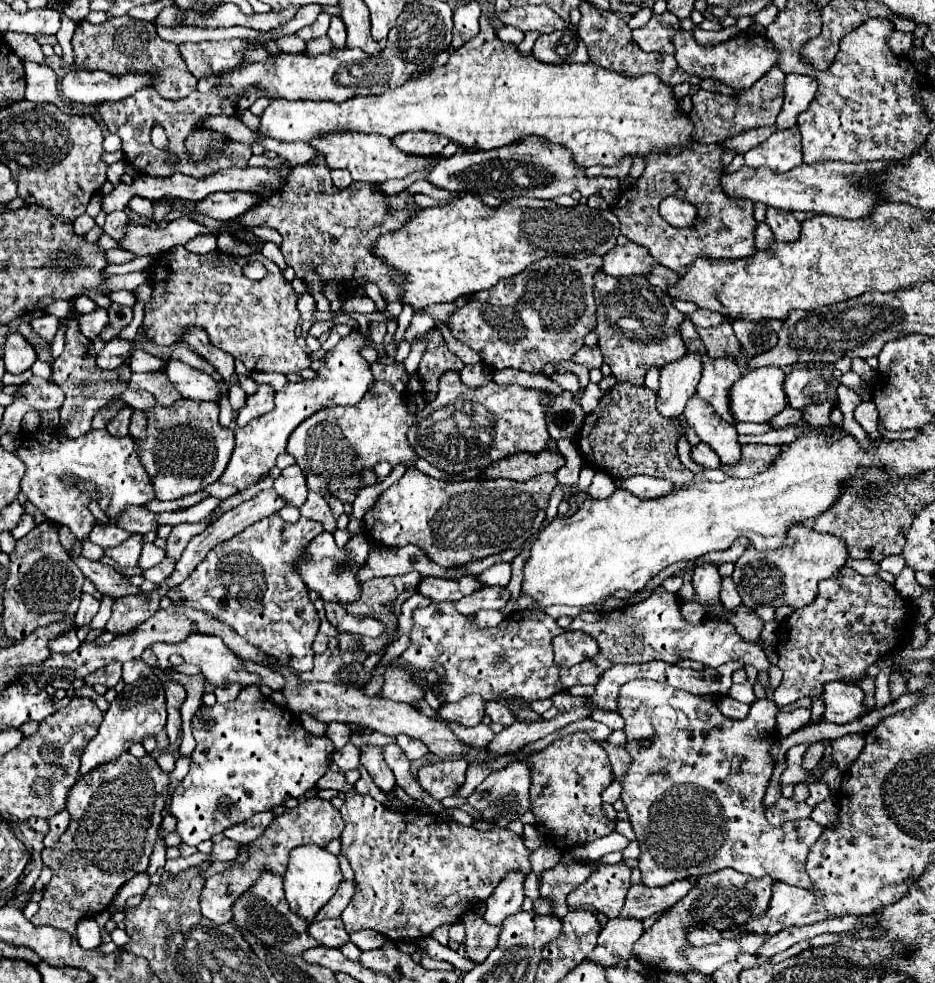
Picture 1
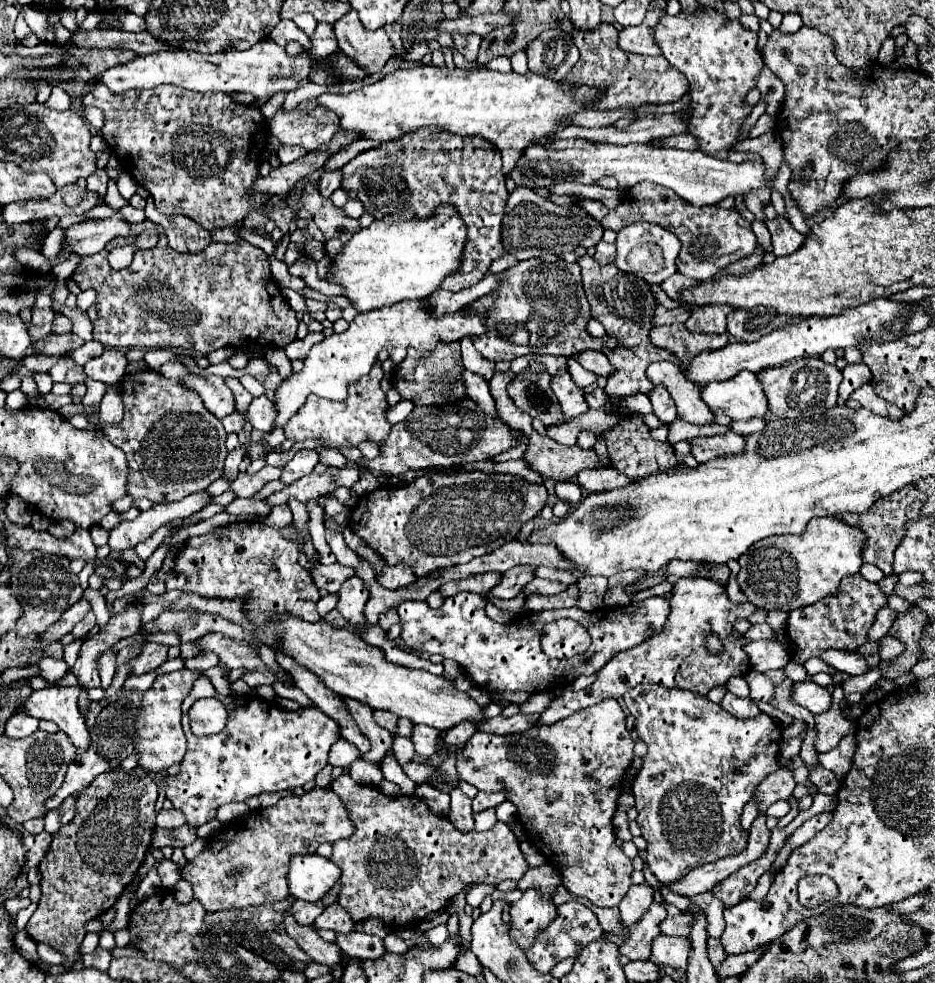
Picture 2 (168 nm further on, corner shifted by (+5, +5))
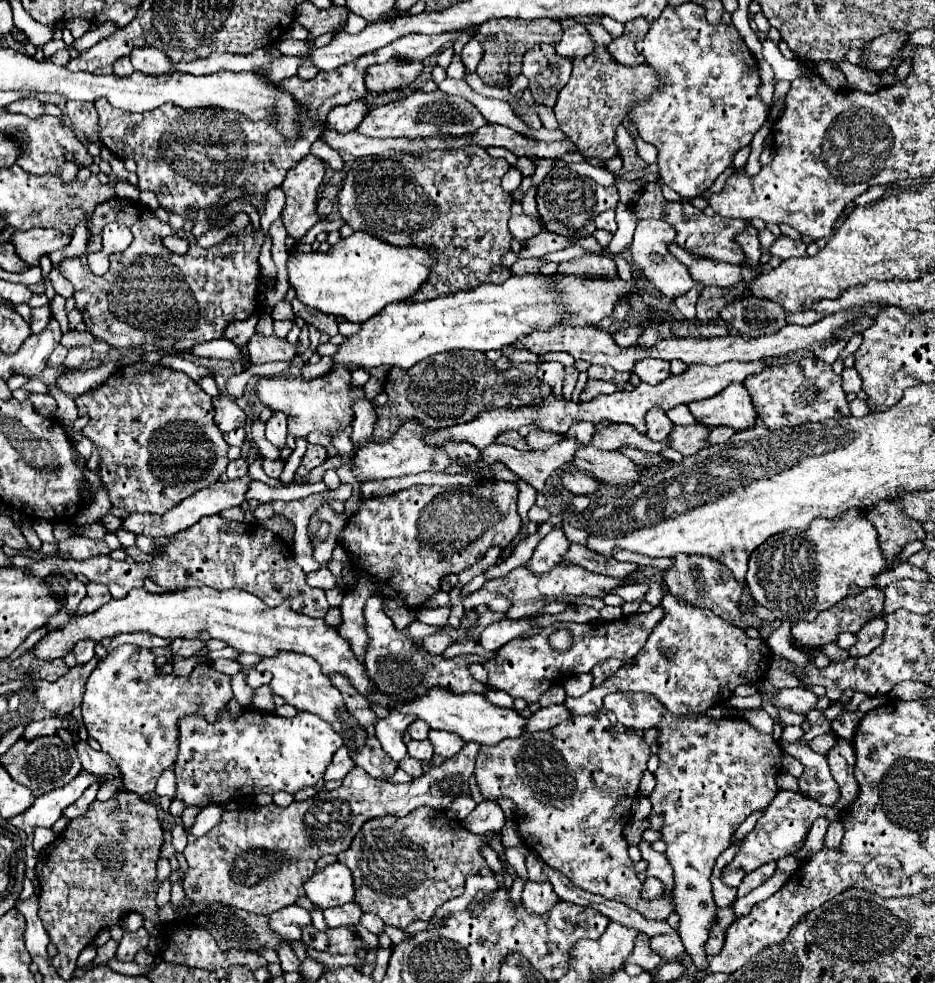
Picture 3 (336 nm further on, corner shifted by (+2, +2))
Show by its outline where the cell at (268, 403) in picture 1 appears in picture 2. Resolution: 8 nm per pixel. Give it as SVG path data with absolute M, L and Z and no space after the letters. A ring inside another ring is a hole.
M265 395L253 399L247 417L251 421L251 425L259 431L273 431L275 425L275 403L269 401Z

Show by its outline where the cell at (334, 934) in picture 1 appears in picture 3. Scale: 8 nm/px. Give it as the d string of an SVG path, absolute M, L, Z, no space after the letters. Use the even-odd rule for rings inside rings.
M342 904L342 906L334 906L324 910L324 918L328 928L340 928L340 926L354 926L360 922L360 908L356 904Z

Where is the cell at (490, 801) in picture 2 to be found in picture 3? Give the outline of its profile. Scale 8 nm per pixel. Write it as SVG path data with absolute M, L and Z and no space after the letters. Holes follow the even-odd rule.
M480 802L466 818L464 828L474 834L486 834L486 832L498 832L504 826L504 812L496 802Z

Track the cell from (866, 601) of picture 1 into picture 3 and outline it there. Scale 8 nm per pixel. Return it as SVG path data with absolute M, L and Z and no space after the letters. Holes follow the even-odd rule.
M860 588L856 594L846 596L834 608L820 612L812 622L794 622L792 636L802 646L822 646L826 642L836 642L838 634L842 634L842 632L858 634L866 622L874 620L874 616L878 616L882 612L882 604L884 604L884 592L880 588Z

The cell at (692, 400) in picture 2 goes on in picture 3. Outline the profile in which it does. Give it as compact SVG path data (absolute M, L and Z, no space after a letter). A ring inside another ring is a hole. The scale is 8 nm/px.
M640 360L634 368L632 368L634 374L638 374L638 378L646 384L660 384L662 380L666 380L670 376L670 362L666 360Z

